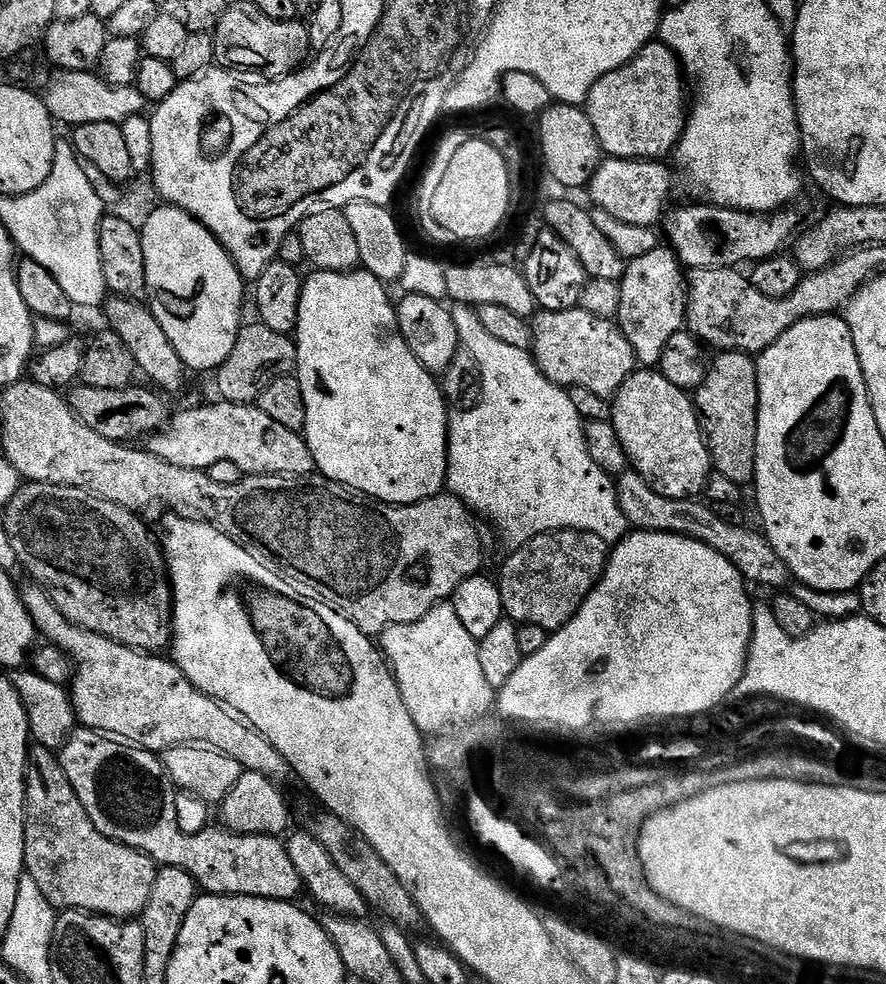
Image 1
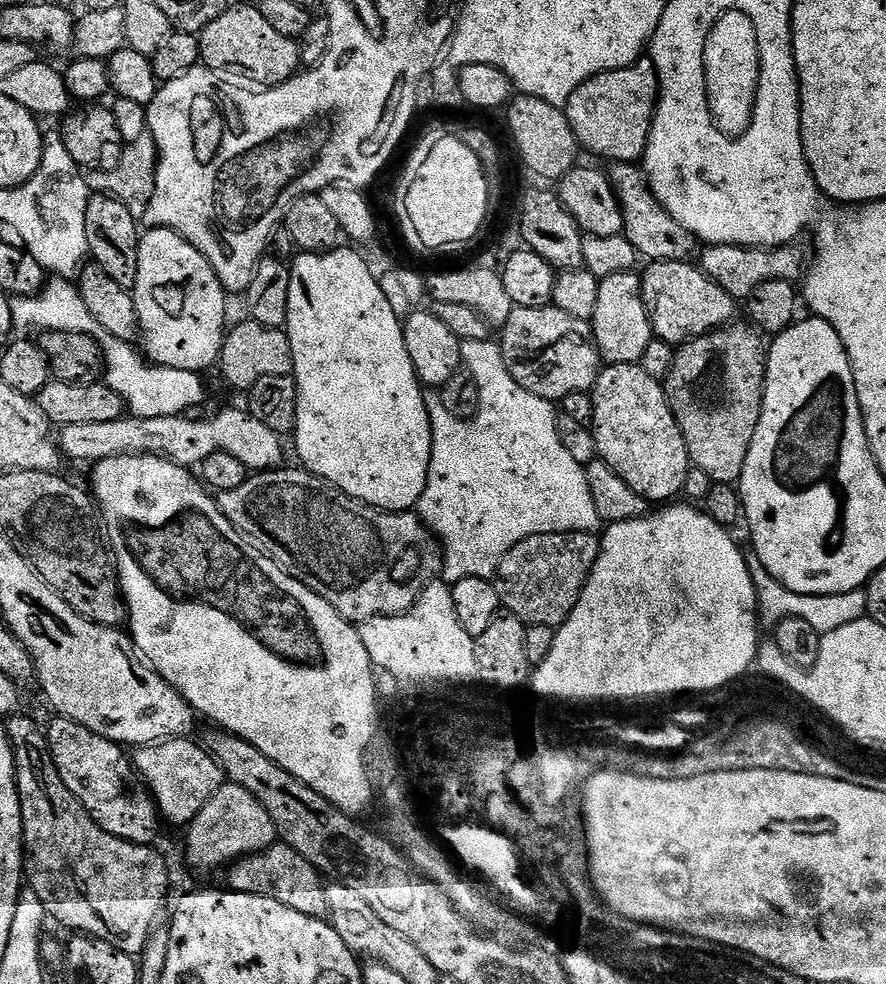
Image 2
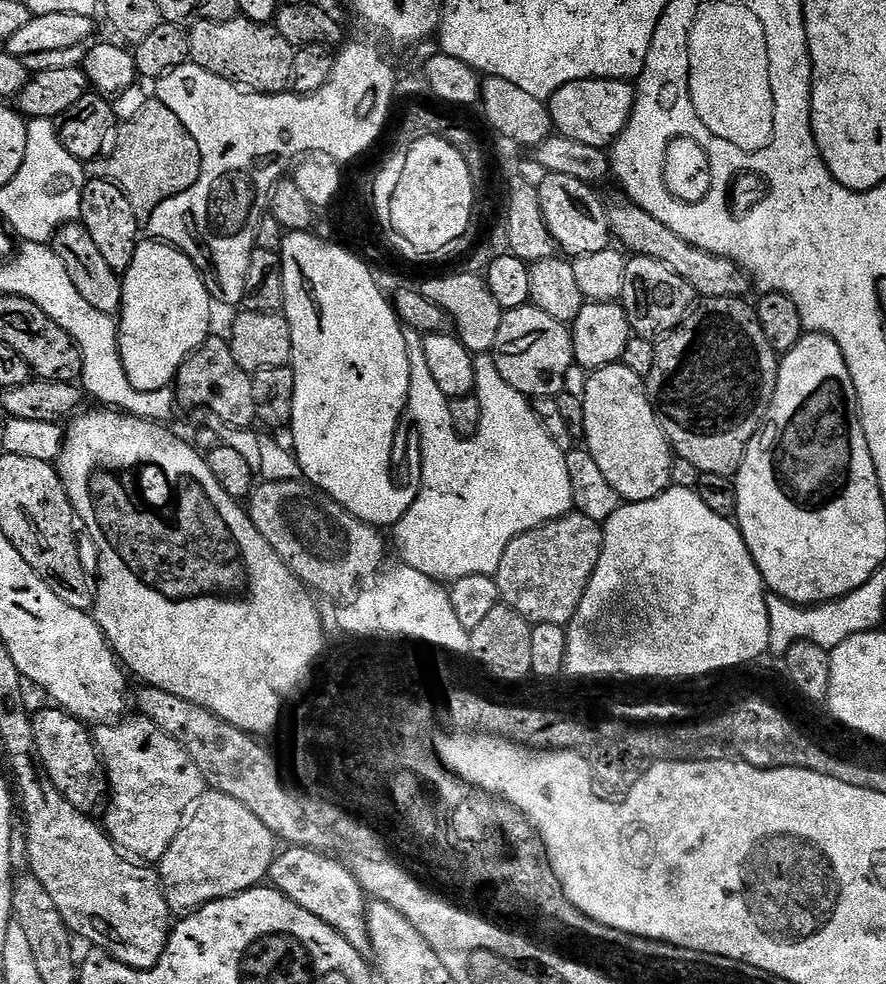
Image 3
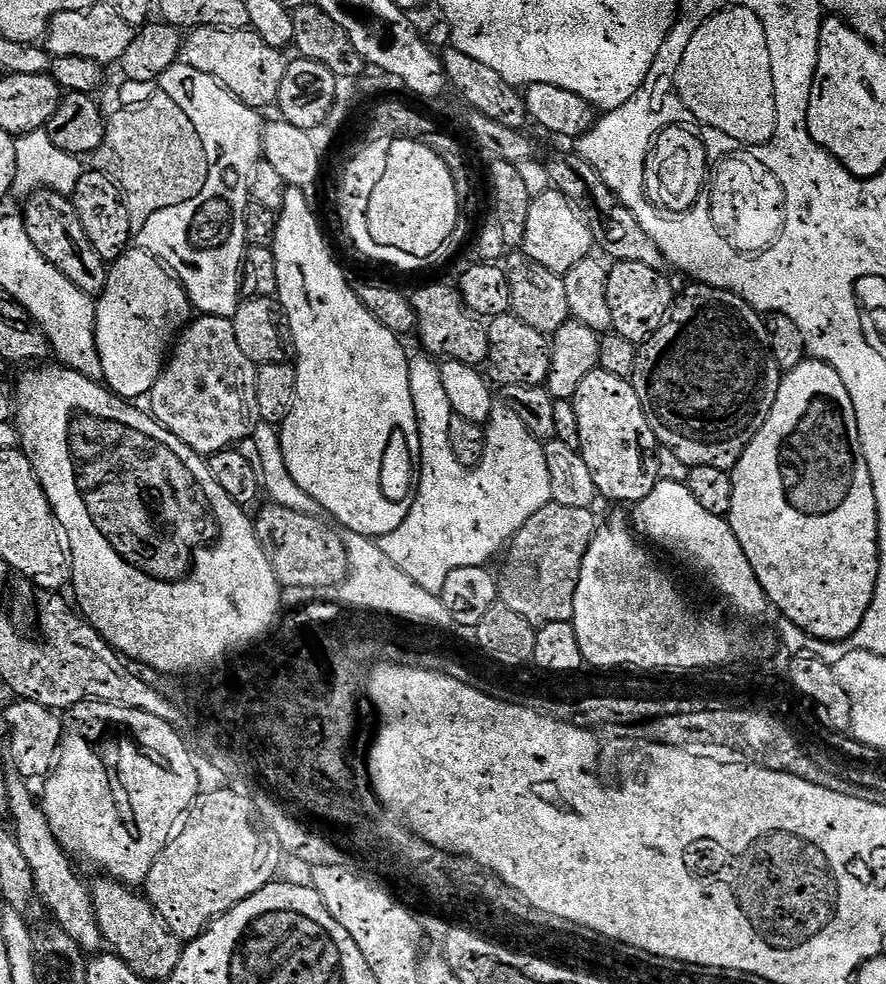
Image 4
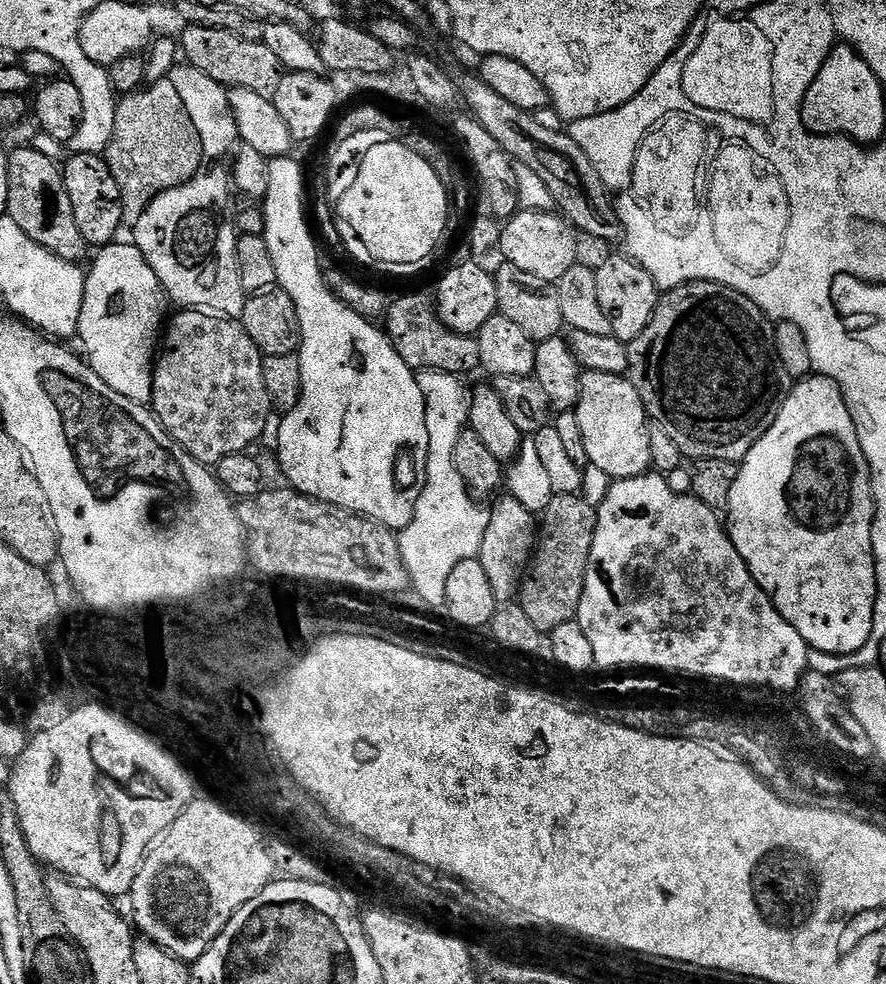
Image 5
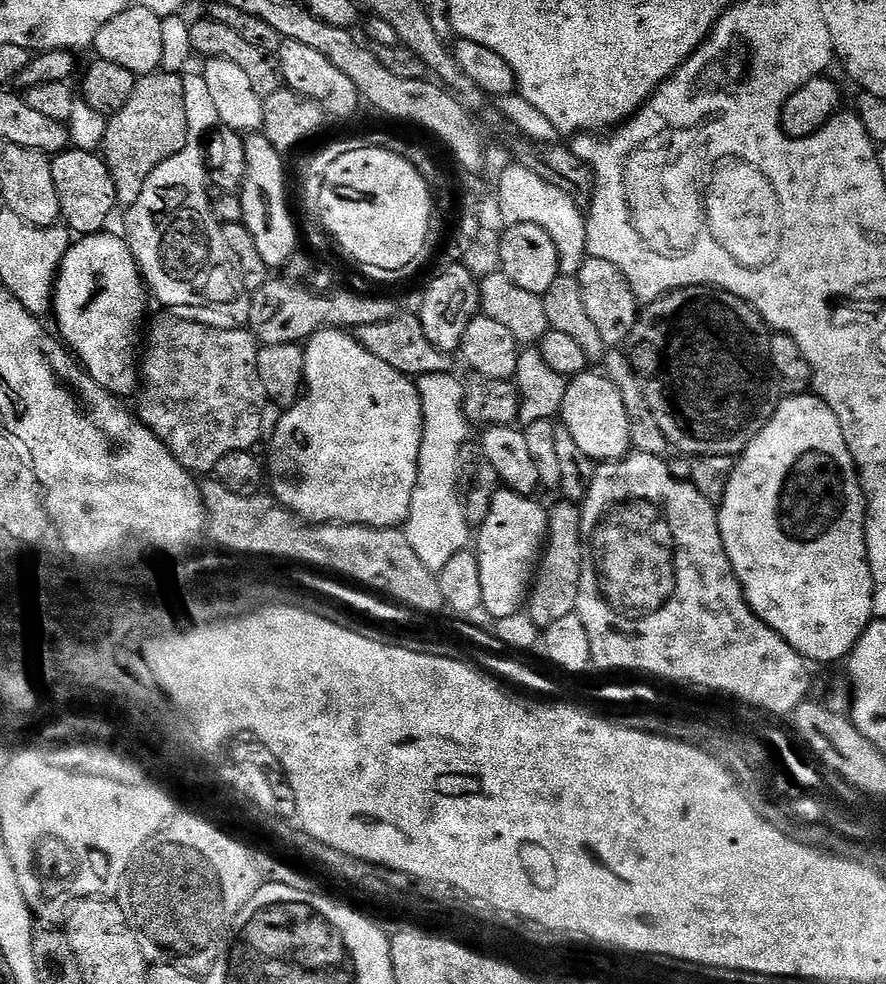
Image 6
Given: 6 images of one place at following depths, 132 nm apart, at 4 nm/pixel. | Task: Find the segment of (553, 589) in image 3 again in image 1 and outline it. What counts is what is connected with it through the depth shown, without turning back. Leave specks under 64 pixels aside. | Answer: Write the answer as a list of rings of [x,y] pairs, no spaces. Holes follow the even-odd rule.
[[[547,532],[535,536],[515,549],[500,568],[498,583],[505,617],[517,625],[542,626],[550,634],[566,626],[602,578],[609,551],[609,544],[589,532]]]

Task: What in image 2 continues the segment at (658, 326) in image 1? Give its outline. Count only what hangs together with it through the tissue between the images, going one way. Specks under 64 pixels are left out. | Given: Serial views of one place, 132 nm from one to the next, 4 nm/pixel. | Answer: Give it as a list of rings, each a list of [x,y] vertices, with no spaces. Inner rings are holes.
[[[631,271],[603,277],[598,286],[598,306],[590,323],[592,336],[596,339],[601,361],[605,365],[639,365],[646,354],[646,346],[650,346],[654,338],[640,282],[641,277]]]

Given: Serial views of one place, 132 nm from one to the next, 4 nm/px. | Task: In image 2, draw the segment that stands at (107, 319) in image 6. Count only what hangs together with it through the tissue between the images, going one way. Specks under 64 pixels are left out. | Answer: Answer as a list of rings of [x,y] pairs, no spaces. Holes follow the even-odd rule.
[[[148,228],[140,237],[138,278],[130,291],[138,310],[140,335],[144,344],[142,352],[151,363],[201,374],[207,373],[207,368],[217,367],[226,335],[224,323],[228,320],[230,296],[214,272],[214,266],[210,266],[203,254],[186,242],[186,238],[169,228]]]

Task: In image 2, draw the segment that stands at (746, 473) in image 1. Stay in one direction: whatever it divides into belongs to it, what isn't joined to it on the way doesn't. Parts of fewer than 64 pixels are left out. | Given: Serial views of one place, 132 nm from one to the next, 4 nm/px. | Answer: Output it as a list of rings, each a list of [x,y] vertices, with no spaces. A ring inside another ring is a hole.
[[[740,323],[716,328],[679,345],[670,374],[662,381],[674,418],[688,443],[689,461],[698,470],[706,470],[713,484],[735,485],[739,481],[762,414],[768,365],[766,340],[755,327]]]

